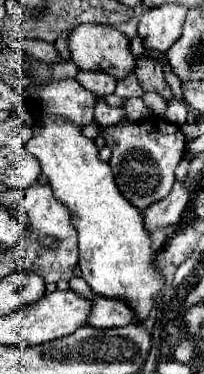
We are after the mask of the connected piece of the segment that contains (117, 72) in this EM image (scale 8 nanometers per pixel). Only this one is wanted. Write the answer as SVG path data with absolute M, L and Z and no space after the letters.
M78 25L68 39L68 47L72 61L82 71L104 71L116 81L128 77L128 73L132 73L136 65L136 57L130 49L130 37L110 25Z

